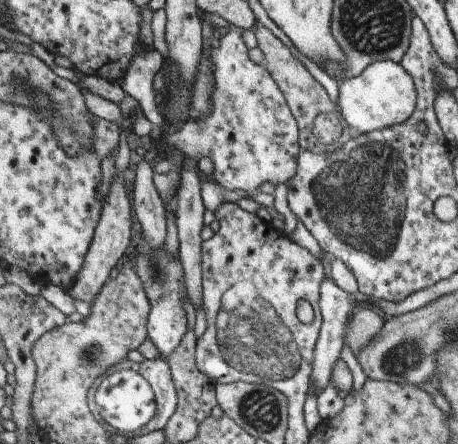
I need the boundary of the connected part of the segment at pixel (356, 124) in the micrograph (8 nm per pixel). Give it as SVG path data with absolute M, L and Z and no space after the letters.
M392 60L374 62L360 75L337 82L338 115L344 117L348 128L369 133L374 130L400 125L410 119L416 109L416 85L412 75L400 63Z

